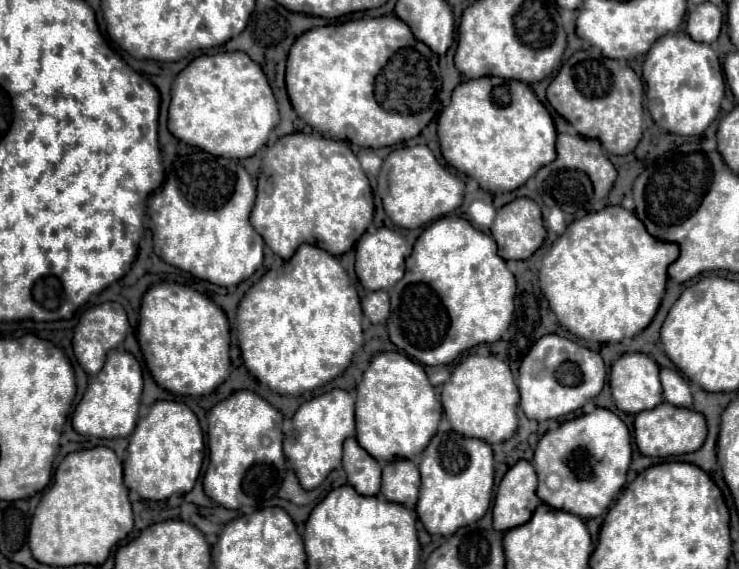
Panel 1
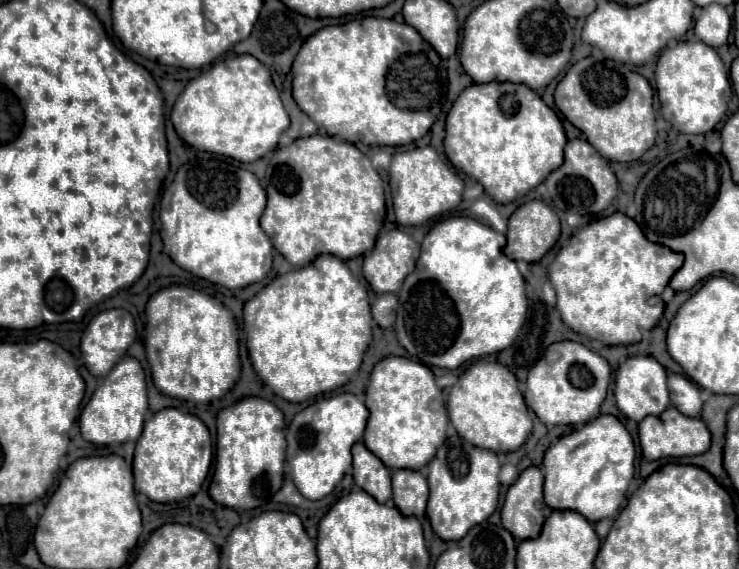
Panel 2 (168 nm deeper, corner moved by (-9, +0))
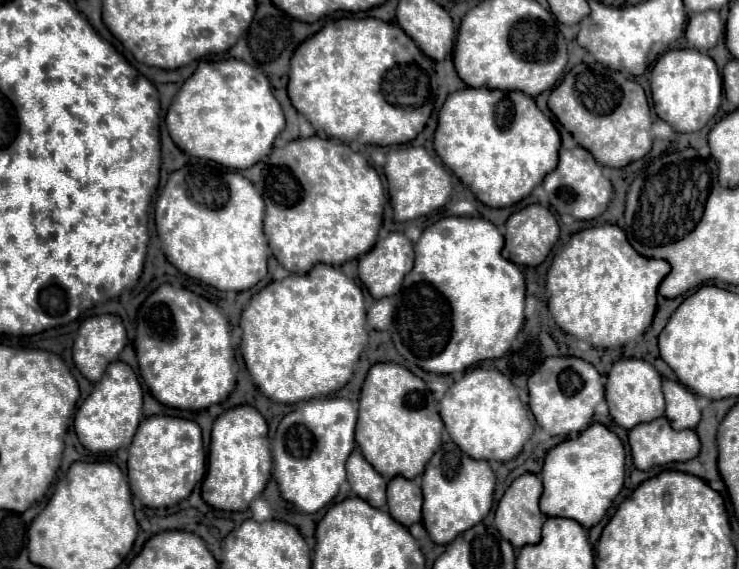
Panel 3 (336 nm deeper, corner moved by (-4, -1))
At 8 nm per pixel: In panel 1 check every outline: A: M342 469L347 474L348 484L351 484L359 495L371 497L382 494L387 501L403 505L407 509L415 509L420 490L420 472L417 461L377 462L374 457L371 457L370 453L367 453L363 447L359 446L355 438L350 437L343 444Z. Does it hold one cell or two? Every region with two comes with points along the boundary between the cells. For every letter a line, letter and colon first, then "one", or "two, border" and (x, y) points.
A: two, border (383, 463), (381, 466), (380, 493)

